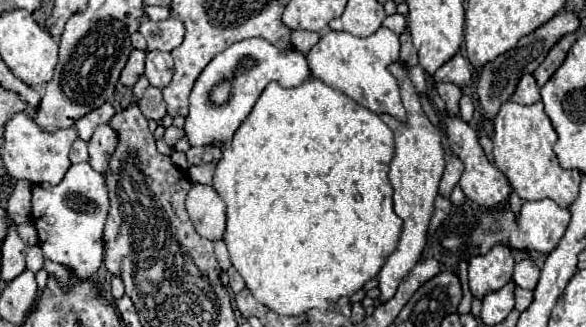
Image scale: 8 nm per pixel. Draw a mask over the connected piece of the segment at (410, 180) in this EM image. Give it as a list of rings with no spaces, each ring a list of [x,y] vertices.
[[[392,63],[388,71],[398,79],[400,83],[400,95],[406,109],[406,121],[396,121],[390,115],[380,115],[380,119],[392,129],[396,139],[396,151],[394,159],[390,163],[390,183],[394,187],[394,211],[404,221],[402,235],[398,239],[398,245],[394,253],[386,259],[378,279],[380,279],[380,301],[388,301],[394,297],[400,281],[410,273],[410,269],[418,263],[422,249],[426,245],[426,231],[428,231],[434,199],[438,195],[438,183],[444,173],[444,149],[442,149],[442,131],[430,123],[426,113],[420,105],[420,95],[414,91],[414,85],[408,79],[408,71],[402,67],[402,63]]]

